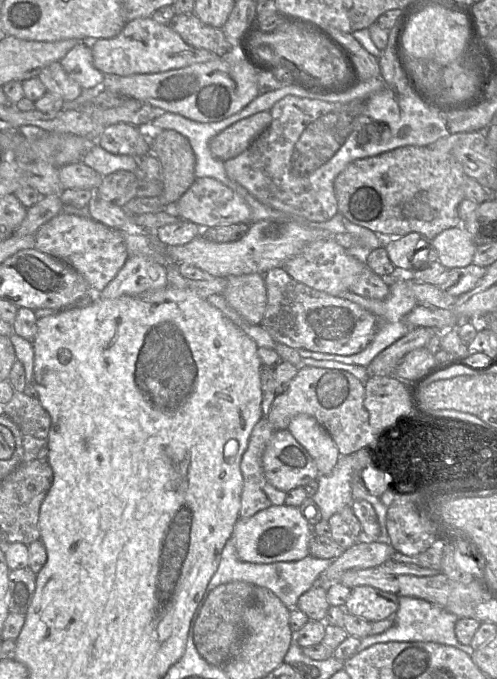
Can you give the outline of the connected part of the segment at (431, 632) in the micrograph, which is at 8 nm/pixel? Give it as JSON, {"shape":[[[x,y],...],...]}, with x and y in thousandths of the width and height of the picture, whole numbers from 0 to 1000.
{"shape":[[[803,878],[803,894],[795,903],[791,922],[767,934],[744,935],[728,940],[722,951],[714,956],[712,965],[761,947],[843,944],[875,946],[911,951],[948,968],[954,963],[956,956],[946,950],[928,948],[918,940],[913,926],[915,918],[922,912],[924,910],[915,904],[897,900],[891,894],[873,891],[843,881]]]}

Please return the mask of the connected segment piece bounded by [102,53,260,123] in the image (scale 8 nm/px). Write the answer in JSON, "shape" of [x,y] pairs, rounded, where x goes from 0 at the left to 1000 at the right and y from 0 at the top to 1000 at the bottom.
{"shape":[[[479,78],[324,108],[260,112],[211,109],[205,128],[334,165],[362,168],[394,180],[423,181],[479,166],[523,138],[515,110],[517,105],[487,90]]]}

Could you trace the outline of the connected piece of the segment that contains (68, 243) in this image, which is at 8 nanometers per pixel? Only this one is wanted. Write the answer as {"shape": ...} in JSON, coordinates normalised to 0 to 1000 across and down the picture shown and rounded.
{"shape":[[[123,312],[70,342],[70,367],[143,392],[169,408],[187,432],[199,432],[233,408],[258,380],[245,343],[183,320]]]}

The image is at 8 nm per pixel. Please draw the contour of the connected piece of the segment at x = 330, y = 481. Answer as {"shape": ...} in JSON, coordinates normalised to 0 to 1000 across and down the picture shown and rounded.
{"shape":[[[684,670],[662,700],[644,700],[638,704],[640,720],[628,730],[640,745],[648,766],[662,763],[694,745],[706,745],[710,704],[708,670]]]}

